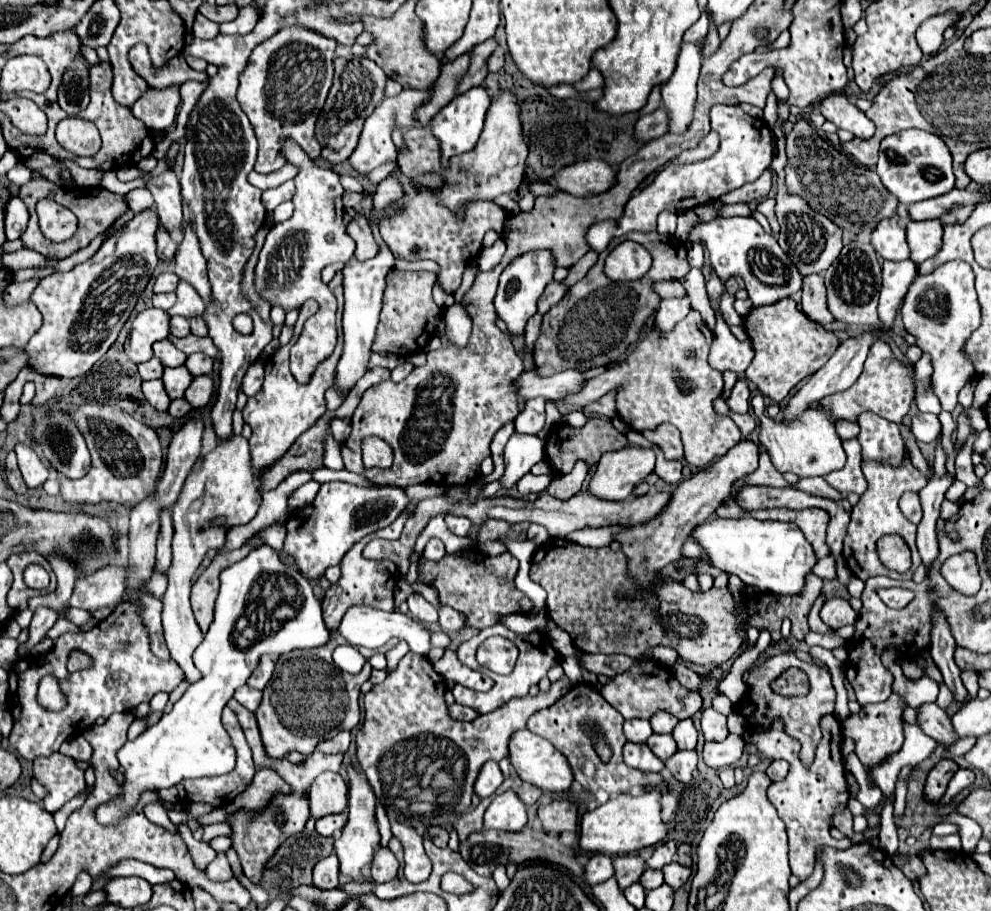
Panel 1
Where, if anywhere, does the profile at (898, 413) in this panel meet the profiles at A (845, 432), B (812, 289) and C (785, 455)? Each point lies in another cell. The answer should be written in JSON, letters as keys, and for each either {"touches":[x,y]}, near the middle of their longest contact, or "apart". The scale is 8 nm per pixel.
{"A":{"touches":[846,418]},"B":"apart","C":{"touches":[825,411]}}

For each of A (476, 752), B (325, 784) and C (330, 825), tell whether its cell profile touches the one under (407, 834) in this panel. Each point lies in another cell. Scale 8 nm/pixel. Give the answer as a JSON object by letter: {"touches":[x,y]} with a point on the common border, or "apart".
{"A":{"touches":[405,822]},"B":"apart","C":"apart"}

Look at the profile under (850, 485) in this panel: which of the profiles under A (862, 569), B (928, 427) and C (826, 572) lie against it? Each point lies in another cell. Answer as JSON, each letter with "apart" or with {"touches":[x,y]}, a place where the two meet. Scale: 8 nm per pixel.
{"A":{"touches":[864,478]},"B":"apart","C":"apart"}

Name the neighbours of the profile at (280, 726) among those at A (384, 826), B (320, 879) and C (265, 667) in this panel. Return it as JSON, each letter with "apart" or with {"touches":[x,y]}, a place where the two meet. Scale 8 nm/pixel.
{"A":"apart","B":"apart","C":{"touches":[272,673]}}

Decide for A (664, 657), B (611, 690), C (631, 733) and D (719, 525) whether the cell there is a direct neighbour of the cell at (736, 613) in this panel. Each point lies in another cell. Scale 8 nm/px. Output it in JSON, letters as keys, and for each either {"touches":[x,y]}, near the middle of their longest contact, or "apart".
{"A":{"touches":[668,646]},"B":{"touches":[643,654]},"C":"apart","D":{"touches":[785,594]}}

